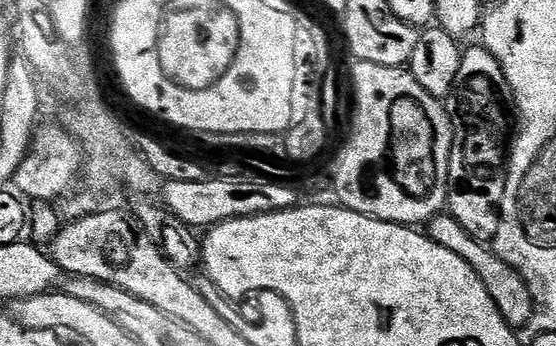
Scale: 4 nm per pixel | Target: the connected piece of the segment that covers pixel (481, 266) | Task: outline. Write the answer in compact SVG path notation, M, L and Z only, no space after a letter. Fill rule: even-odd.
M443 211L428 222L428 236L440 243L440 247L448 247L452 255L460 255L464 263L471 265L480 275L480 283L488 287L488 295L492 295L492 303L498 308L500 315L504 315L504 319L514 330L525 330L526 324L534 318L534 300L532 291L528 291L528 283L524 283L522 276L512 266L496 256L489 244L472 239L472 235L468 235L468 231L464 231L464 227L460 227L458 220L450 216L449 212Z

